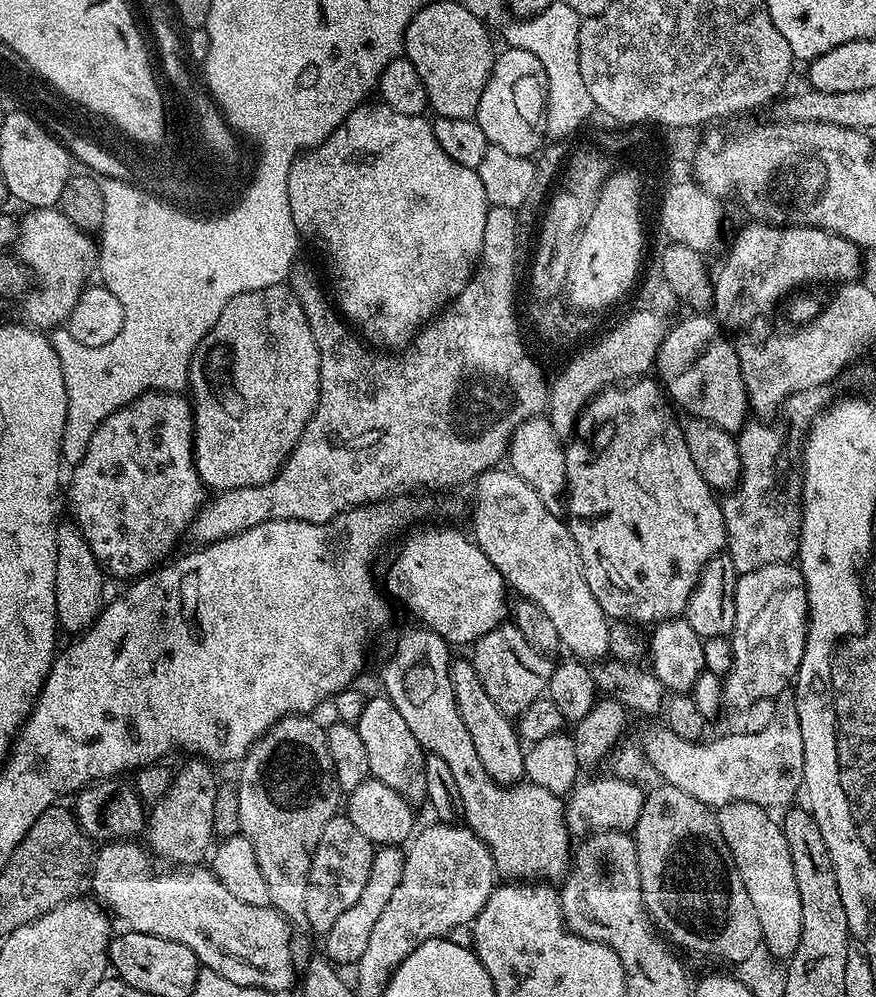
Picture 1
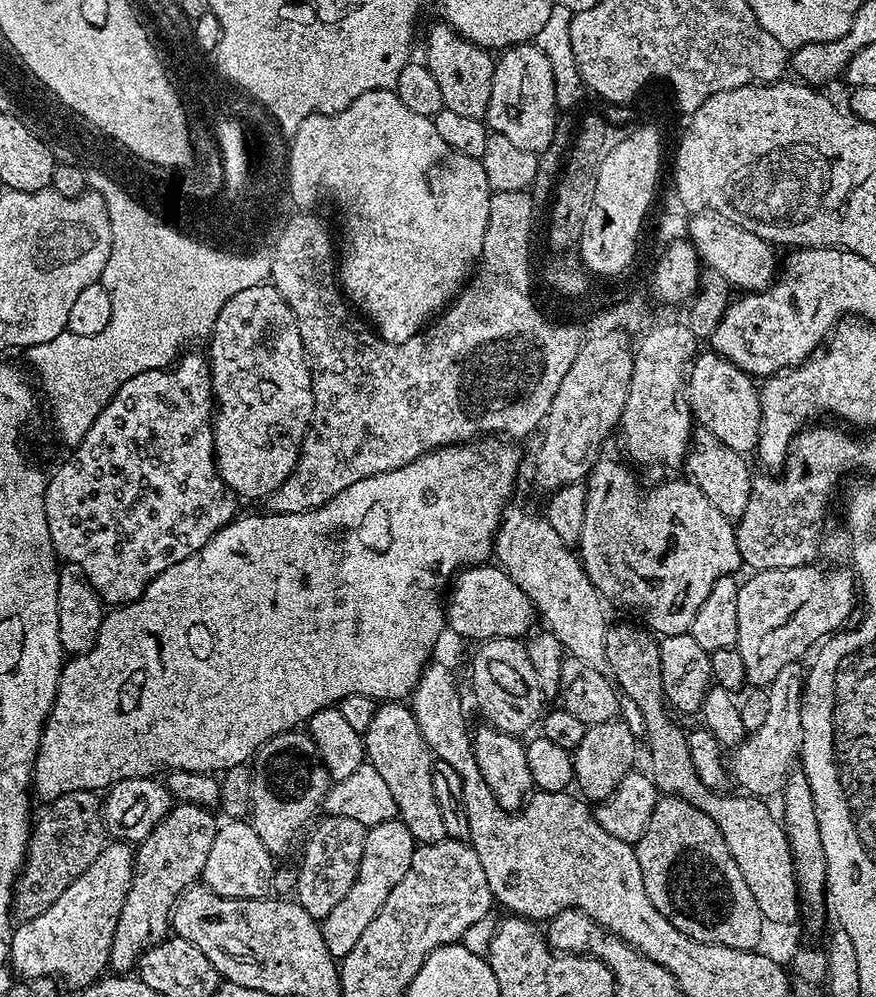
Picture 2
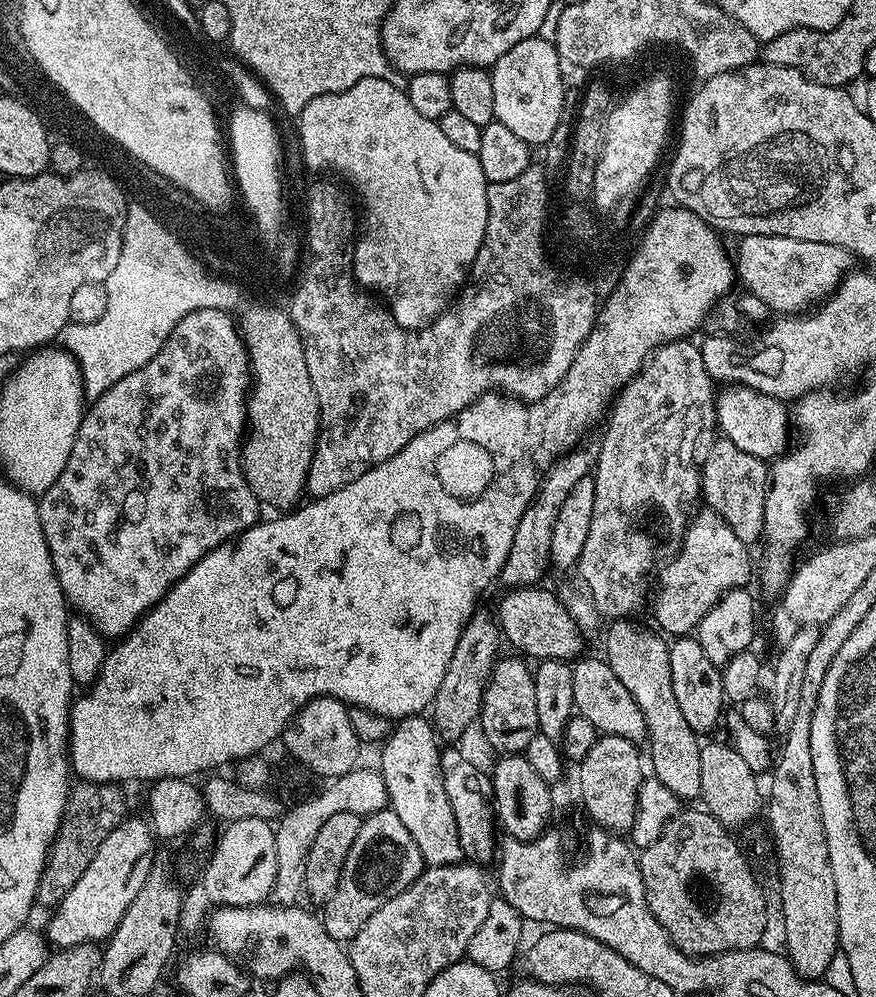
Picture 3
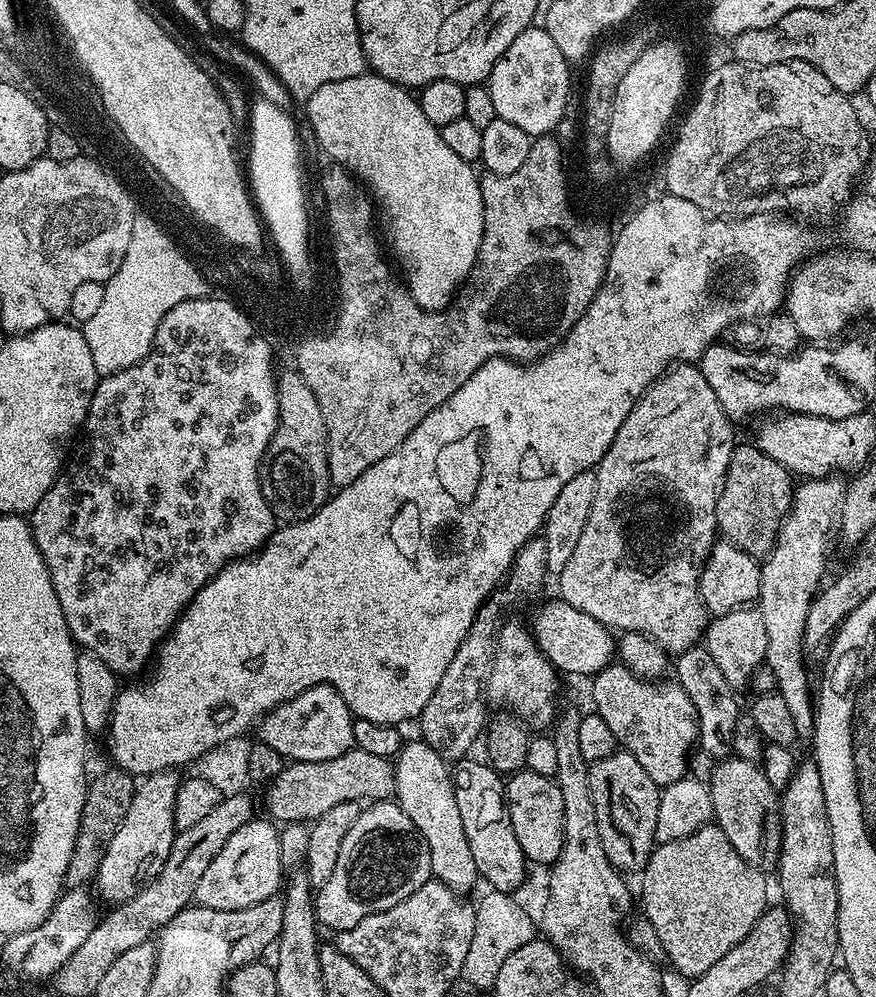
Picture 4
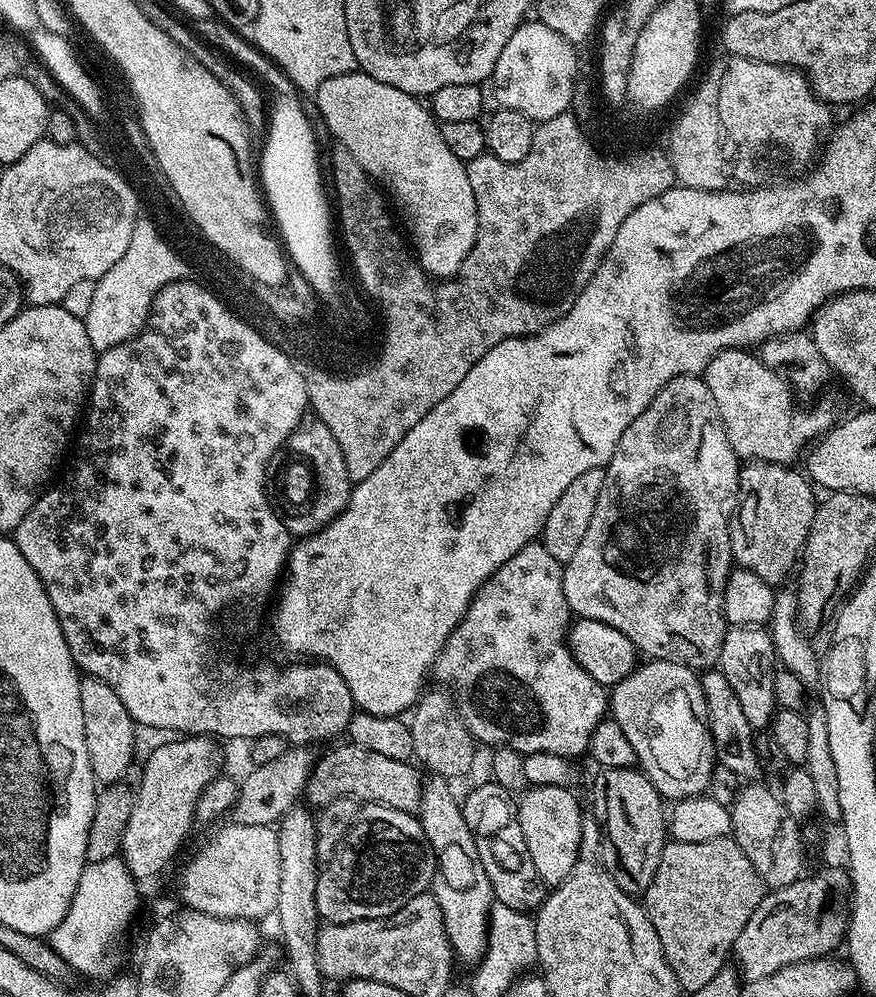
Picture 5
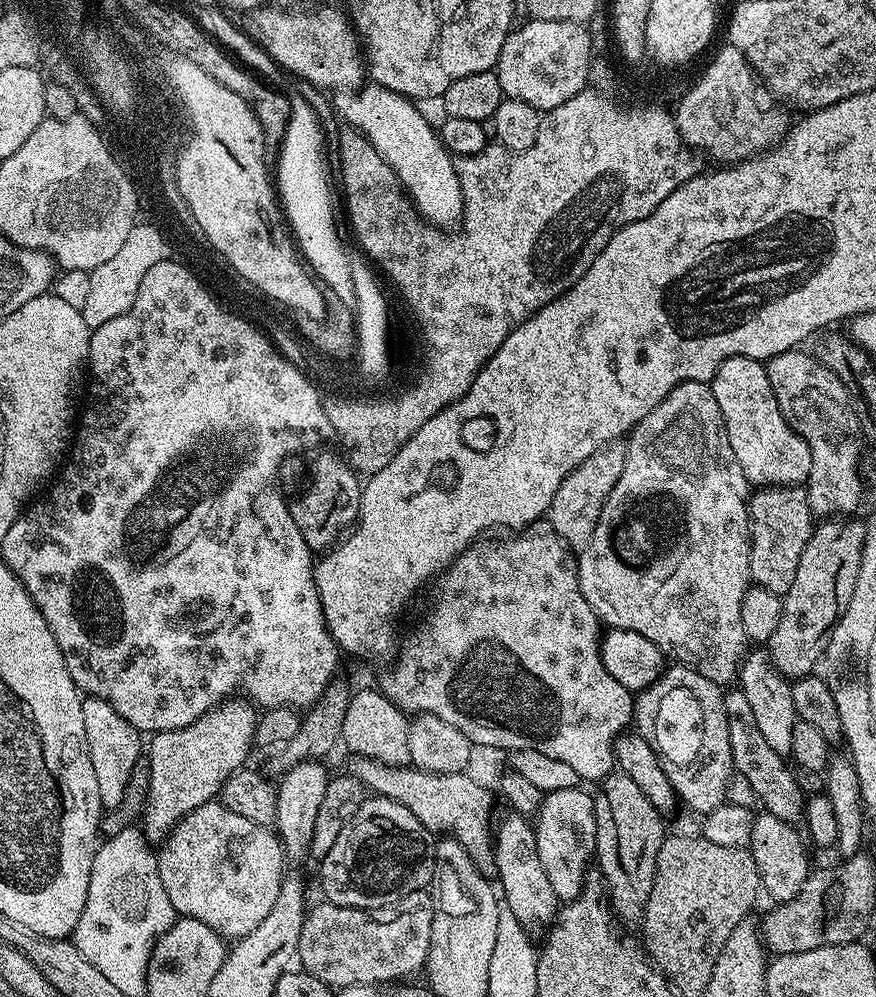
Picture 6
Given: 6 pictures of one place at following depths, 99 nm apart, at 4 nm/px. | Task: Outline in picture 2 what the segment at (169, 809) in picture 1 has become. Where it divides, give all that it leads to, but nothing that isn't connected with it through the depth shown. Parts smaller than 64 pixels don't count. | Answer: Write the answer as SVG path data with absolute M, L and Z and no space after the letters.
M177 803L166 818L158 826L154 826L154 830L150 830L147 838L139 841L134 852L132 885L126 894L122 914L118 914L118 926L114 930L114 942L110 950L110 968L113 973L131 973L139 965L143 952L168 939L177 900L203 877L206 858L210 854L210 846L214 846L218 827L218 820L212 815L209 809L197 804Z

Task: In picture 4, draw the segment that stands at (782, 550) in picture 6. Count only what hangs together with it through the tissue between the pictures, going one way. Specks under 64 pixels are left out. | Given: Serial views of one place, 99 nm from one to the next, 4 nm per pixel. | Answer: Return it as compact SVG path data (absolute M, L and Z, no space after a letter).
M737 443L730 454L730 466L724 475L720 497L716 499L716 522L723 539L746 554L763 558L774 545L782 522L792 508L794 477L770 454L762 454L755 443Z

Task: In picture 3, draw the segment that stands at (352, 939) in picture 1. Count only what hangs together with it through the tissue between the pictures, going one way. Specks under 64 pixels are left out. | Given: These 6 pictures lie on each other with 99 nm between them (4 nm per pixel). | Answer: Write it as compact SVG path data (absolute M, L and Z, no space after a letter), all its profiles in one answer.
M391 810L376 812L372 816L363 817L358 838L354 838L354 846L350 846L350 854L346 854L346 866L342 866L342 878L338 878L338 890L322 906L322 919L326 934L341 942L351 942L362 930L364 923L390 898L394 898L402 890L406 890L419 878L426 865L418 850L414 838L410 838L410 830L402 826L402 818Z

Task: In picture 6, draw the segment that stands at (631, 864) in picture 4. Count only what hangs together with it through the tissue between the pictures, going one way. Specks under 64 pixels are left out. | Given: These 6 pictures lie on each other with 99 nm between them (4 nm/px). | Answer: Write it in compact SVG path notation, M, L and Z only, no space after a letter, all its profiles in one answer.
M606 776L602 787L604 793L598 796L600 805L596 813L597 845L594 860L597 865L600 863L598 872L606 885L606 895L617 921L624 926L639 925L654 886L658 850L662 850L662 842L666 839L665 817L628 776Z

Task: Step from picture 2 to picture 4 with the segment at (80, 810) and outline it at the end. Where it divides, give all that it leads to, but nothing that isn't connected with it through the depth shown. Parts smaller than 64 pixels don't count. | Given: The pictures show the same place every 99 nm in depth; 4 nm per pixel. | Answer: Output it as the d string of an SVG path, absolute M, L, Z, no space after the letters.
M115 766L109 769L109 772L104 772L101 776L93 775L88 781L88 793L86 802L82 806L76 845L70 854L70 866L66 866L64 875L65 889L82 888L89 882L95 881L98 866L102 866L106 846L110 846L110 838L114 838L114 830L122 826L126 818L126 810L130 810L130 802L138 787L137 781L130 772L121 772Z

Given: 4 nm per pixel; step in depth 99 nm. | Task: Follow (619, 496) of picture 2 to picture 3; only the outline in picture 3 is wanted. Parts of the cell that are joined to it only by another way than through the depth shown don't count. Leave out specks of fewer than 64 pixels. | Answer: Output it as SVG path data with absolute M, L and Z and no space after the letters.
M707 506L701 507L691 517L688 529L684 535L684 541L681 542L678 551L673 555L677 556L664 569L662 569L663 567L659 569L659 572L661 571L660 585L657 588L655 585L654 588L657 620L655 623L665 633L673 632L671 635L676 638L695 633L696 627L702 622L702 618L725 594L735 588L745 587L749 583L747 580L751 576L753 579L754 564L752 568L752 560L748 557L748 552L750 552L749 545L744 544L738 538L738 534L734 534L734 530L730 530L730 526L726 526L724 519L715 510Z

